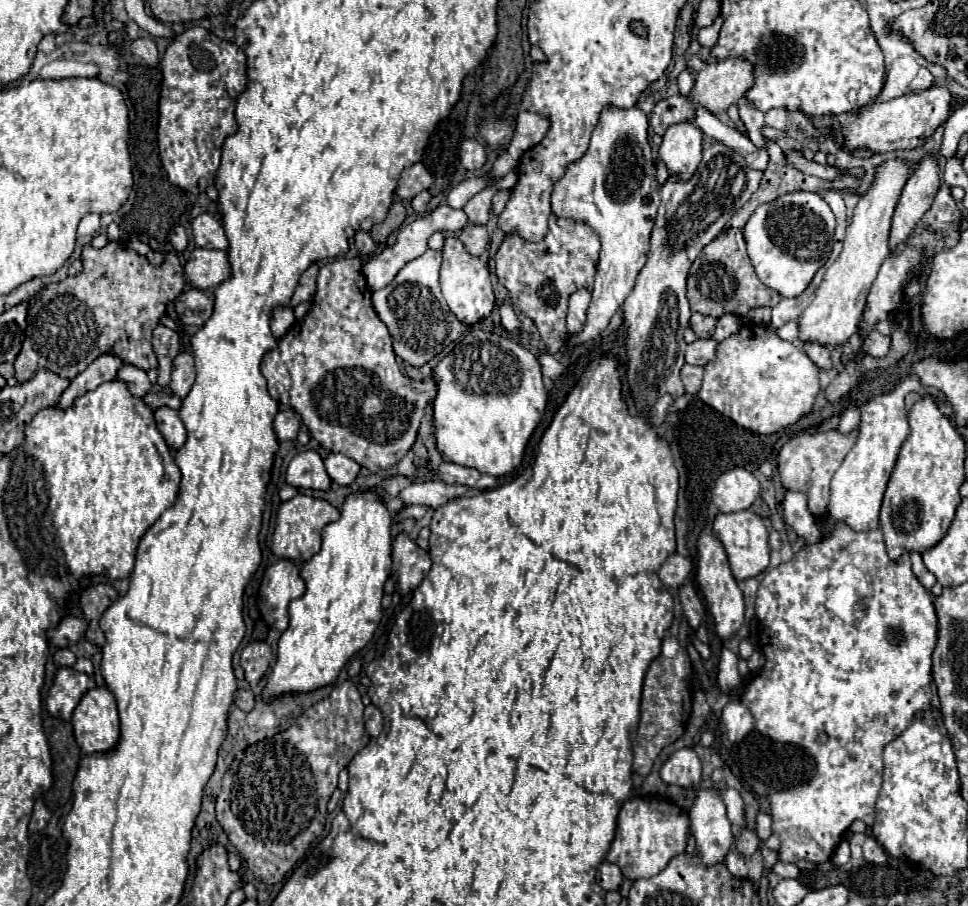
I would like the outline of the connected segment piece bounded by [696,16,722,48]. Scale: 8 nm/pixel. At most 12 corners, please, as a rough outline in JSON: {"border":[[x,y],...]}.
{"border":[[722,16],[708,28],[696,32],[700,46],[712,46],[718,40]]}

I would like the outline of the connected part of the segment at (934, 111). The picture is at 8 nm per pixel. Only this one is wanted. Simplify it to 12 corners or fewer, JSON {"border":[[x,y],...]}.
{"border":[[932,86],[862,110],[848,148],[918,148],[950,116]]}

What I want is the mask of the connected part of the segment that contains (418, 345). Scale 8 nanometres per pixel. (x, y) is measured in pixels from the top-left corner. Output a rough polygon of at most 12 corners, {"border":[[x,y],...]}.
{"border":[[426,250],[374,310],[396,356],[422,368],[464,326],[438,282],[442,254]]}

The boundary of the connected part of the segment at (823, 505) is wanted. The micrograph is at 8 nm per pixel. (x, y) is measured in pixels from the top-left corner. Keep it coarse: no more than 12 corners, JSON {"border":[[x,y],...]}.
{"border":[[794,436],[780,448],[786,490],[826,514],[830,480],[858,436]]}

